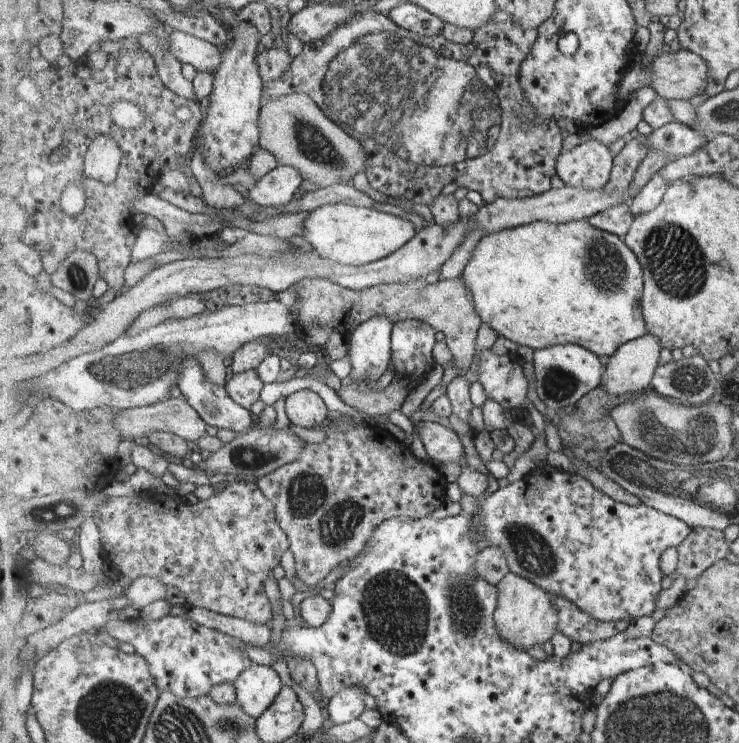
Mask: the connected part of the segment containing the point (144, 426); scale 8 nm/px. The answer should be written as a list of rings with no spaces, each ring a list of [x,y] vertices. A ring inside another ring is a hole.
[[[169,396],[164,401],[145,407],[133,407],[120,409],[120,413],[114,418],[115,426],[123,434],[123,439],[133,441],[134,438],[145,438],[155,432],[174,433],[186,441],[197,442],[207,434],[207,424],[197,413],[197,410],[187,402],[183,396]]]

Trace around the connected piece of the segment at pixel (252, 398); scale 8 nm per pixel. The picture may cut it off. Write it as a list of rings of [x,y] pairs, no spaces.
[[[249,370],[243,373],[232,373],[226,380],[225,388],[229,397],[245,409],[251,409],[262,395],[263,383],[256,370]]]

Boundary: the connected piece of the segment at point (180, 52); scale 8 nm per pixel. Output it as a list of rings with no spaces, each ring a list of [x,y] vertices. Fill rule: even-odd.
[[[173,31],[169,33],[169,50],[178,60],[192,65],[199,71],[211,71],[213,74],[222,62],[223,49],[197,36]]]

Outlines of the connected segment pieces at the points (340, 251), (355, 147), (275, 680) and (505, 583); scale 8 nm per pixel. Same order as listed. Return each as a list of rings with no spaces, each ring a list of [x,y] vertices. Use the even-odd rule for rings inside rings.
[[[336,203],[324,205],[318,210],[311,212],[305,222],[305,237],[311,246],[317,251],[321,257],[331,259],[337,265],[367,265],[374,261],[382,260],[394,254],[399,248],[408,244],[419,232],[417,226],[405,218],[393,216],[393,214],[385,214],[378,212],[377,208],[359,207],[356,205],[347,205],[344,203]]]
[[[291,92],[277,97],[265,97],[258,126],[261,128],[260,145],[270,151],[280,165],[290,165],[297,168],[304,180],[318,184],[321,188],[336,183],[352,184],[353,176],[359,172],[366,172],[367,154],[365,148],[351,137],[341,125],[336,124],[331,117],[327,117],[320,103],[315,102],[304,93]]]
[[[255,663],[238,677],[234,686],[240,706],[259,719],[274,704],[283,682],[273,668]]]
[[[507,574],[498,588],[498,608],[494,613],[494,624],[501,639],[510,642],[515,649],[523,651],[533,648],[535,644],[552,641],[558,628],[559,612],[554,606],[554,595],[544,592],[538,585],[532,584],[525,577]]]

